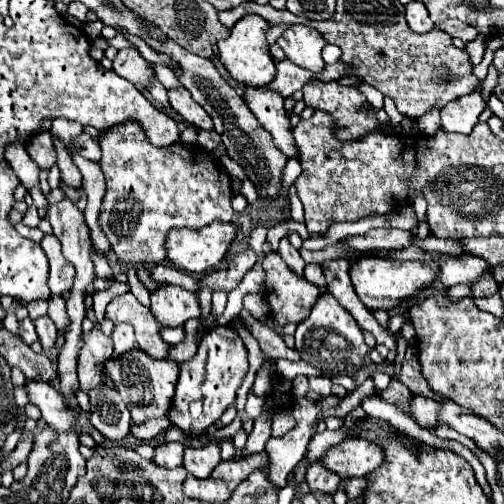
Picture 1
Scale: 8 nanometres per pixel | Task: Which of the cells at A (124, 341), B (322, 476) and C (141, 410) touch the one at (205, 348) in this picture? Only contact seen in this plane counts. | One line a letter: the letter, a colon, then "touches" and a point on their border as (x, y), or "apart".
A: apart
B: apart
C: touches (175, 389)

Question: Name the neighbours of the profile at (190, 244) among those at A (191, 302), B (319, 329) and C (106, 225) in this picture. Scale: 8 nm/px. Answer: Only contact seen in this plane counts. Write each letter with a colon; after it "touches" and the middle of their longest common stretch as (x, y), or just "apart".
A: apart
B: apart
C: touches (191, 229)

